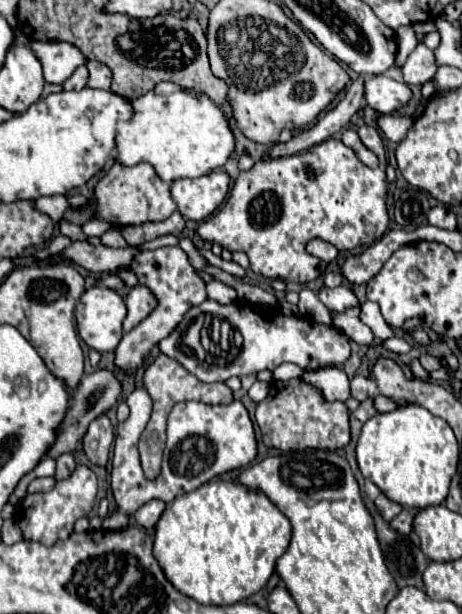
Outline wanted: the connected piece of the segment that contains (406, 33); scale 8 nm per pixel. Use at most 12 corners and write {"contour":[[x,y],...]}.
{"contour":[[398,27],[398,67],[416,49],[412,27]]}

